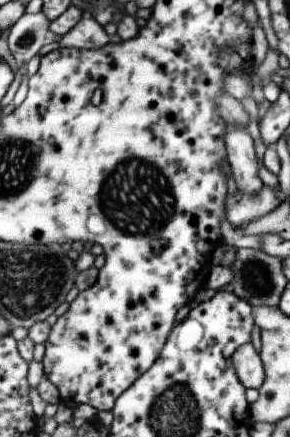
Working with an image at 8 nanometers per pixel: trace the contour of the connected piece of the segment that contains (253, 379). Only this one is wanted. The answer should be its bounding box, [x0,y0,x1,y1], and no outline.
[232,342,265,389]

